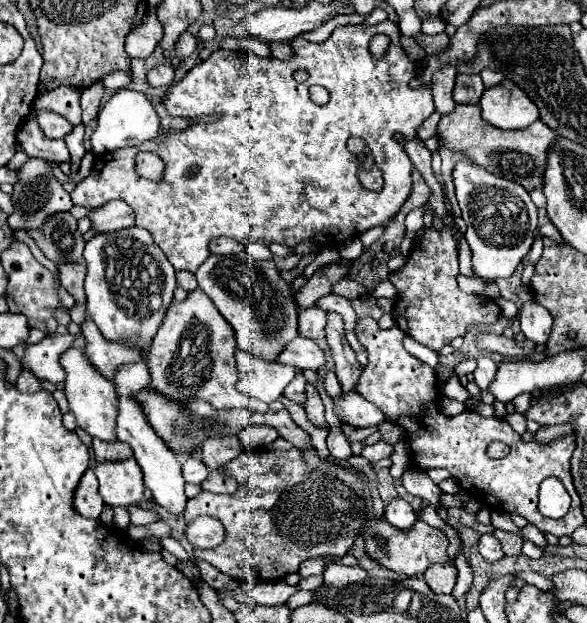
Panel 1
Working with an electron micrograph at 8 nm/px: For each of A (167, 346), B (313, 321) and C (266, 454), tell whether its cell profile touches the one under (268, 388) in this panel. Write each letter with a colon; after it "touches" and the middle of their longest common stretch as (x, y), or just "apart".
A: touches (237, 377)
B: apart
C: apart

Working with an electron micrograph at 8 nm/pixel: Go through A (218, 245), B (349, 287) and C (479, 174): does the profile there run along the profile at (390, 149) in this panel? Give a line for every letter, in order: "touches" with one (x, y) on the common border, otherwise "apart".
A: touches (224, 236)
B: apart
C: apart

